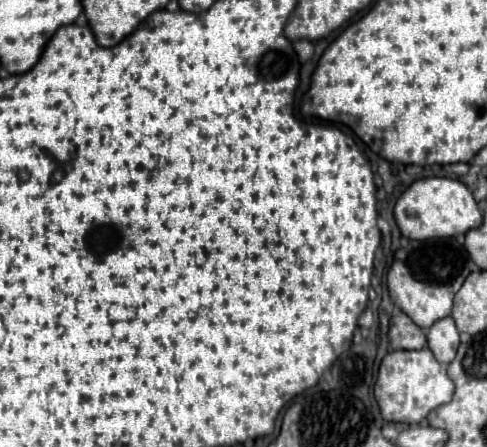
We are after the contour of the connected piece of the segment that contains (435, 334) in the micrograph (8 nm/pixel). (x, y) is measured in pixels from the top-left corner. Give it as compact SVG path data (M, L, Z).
M444 317L436 321L430 327L426 339L428 339L428 349L434 353L434 357L446 365L454 359L456 349L460 345L460 335L458 335L458 329L452 317Z

